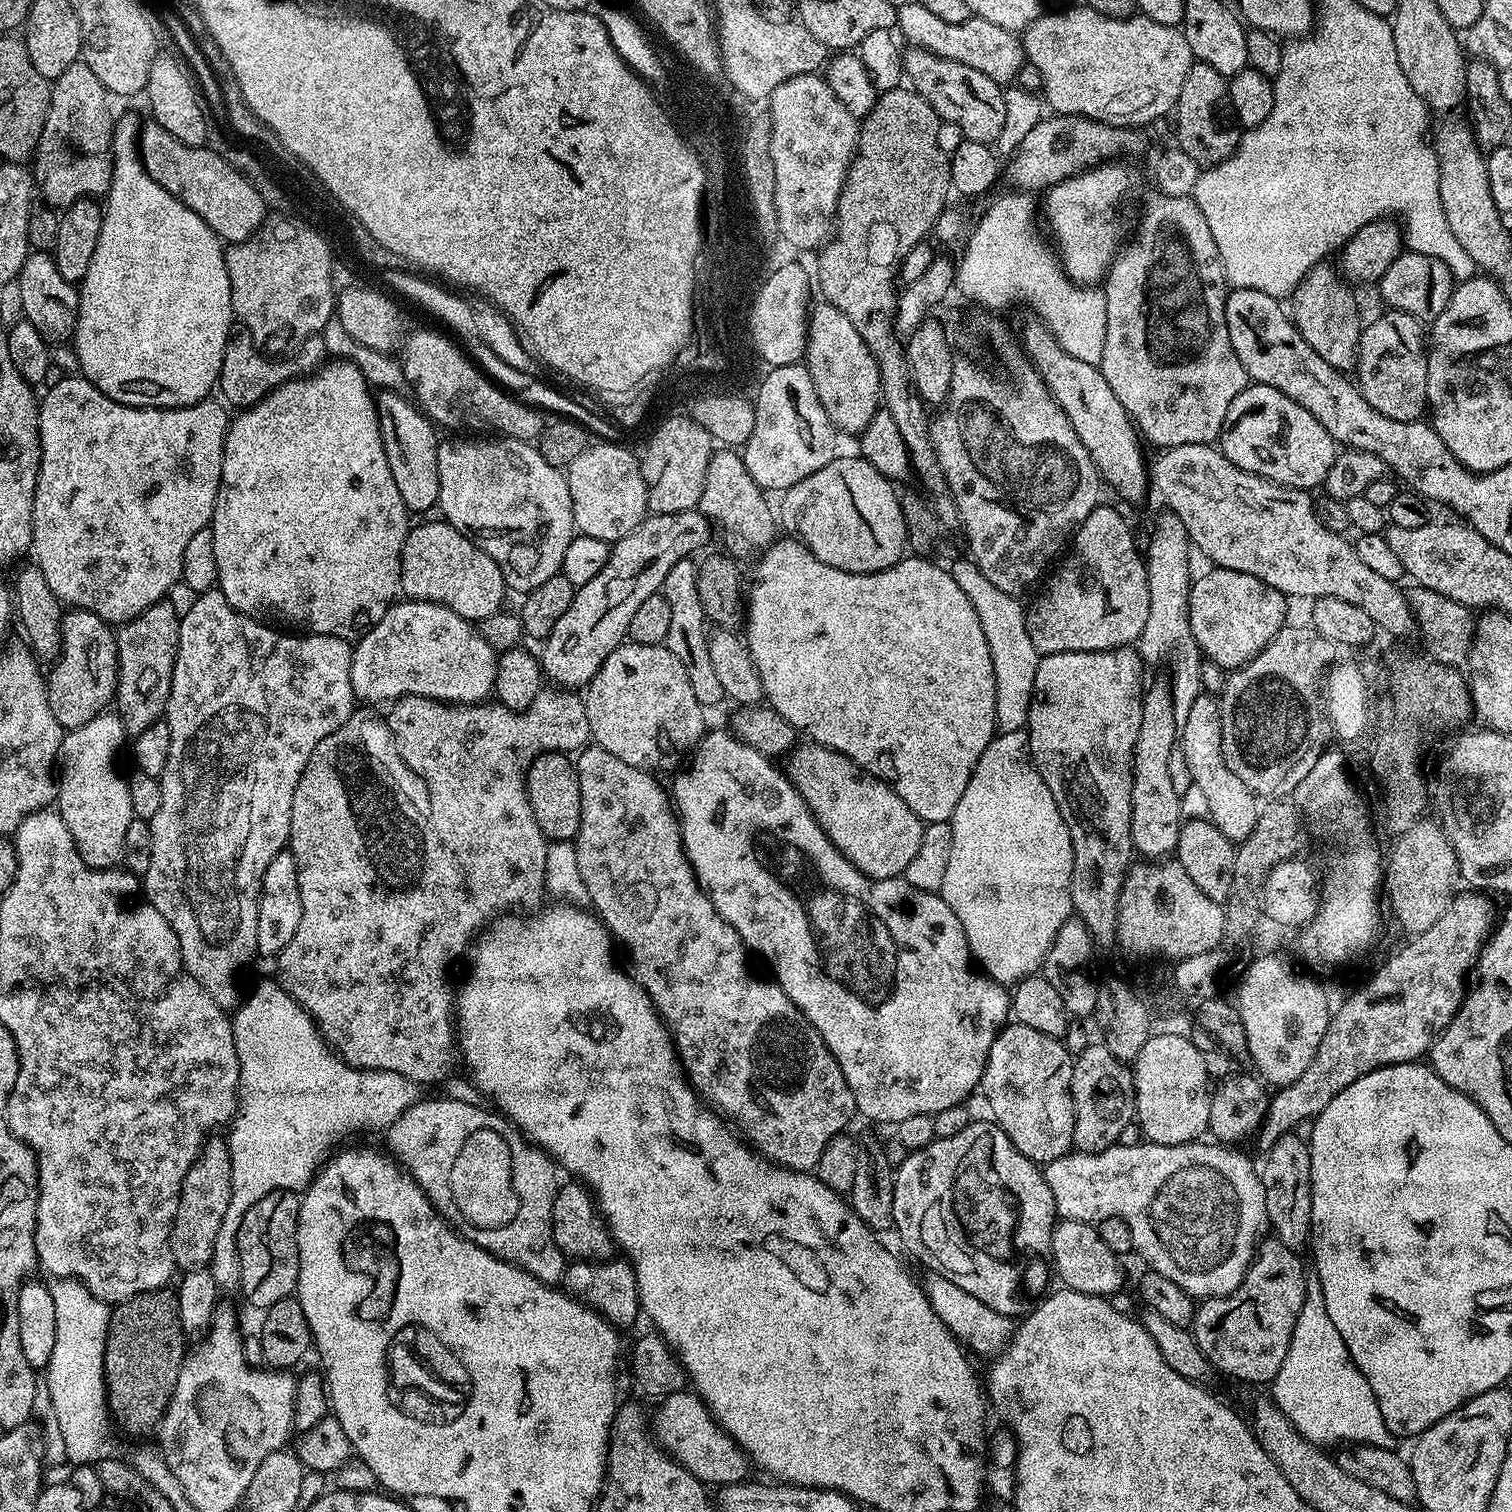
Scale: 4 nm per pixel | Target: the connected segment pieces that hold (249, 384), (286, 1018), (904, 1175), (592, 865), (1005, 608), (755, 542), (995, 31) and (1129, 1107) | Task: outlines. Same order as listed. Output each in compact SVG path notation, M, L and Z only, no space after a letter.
M233 334L226 342L226 354L222 354L218 392L221 392L219 395L229 405L237 404L235 406L237 409L251 408L265 394L274 391L280 384L285 384L287 380L294 380L301 374L307 374L319 368L328 359L329 355L323 335L306 338L306 342L302 342L300 349L291 358L269 358L253 344L251 336Z
M275 979L258 981L256 989L243 997L230 1019L240 1067L236 1114L226 1132L230 1150L230 1206L226 1206L218 1238L214 1238L210 1265L214 1282L221 1293L235 1293L239 1289L240 1259L236 1239L246 1210L250 1210L258 1198L266 1198L266 1194L274 1190L303 1193L324 1161L333 1155L343 1136L360 1132L363 1128L387 1129L407 1108L422 1098L421 1085L402 1074L394 1074L394 1070L352 1068L341 1060L320 1035L312 1015L297 1000L290 998Z
M973 1119L958 1134L950 1138L935 1139L930 1142L930 1146L919 1148L917 1152L908 1152L905 1160L895 1165L892 1185L894 1186L894 1214L892 1222L894 1232L900 1235L900 1240L904 1243L904 1248L916 1260L921 1260L925 1264L928 1272L937 1272L943 1278L948 1278L954 1282L959 1289L966 1290L992 1310L1009 1318L1020 1318L1025 1315L1029 1306L1035 1305L1037 1301L1045 1295L1049 1287L1048 1276L1050 1280L1050 1257L1052 1255L1052 1231L1056 1229L1058 1217L1056 1207L1054 1206L1054 1196L1050 1194L1050 1188L1044 1181L1044 1173L1026 1154L1022 1154L1010 1142L1001 1128L991 1119L985 1120Z
M599 746L585 747L575 757L574 763L582 794L582 814L574 843L578 854L578 870L582 873L582 882L586 882L588 891L587 903L593 904L591 907L595 915L604 921L604 925L613 937L619 943L620 940L624 943L624 948L628 951L628 960L632 963L631 971L634 973L634 979L643 988L645 994L652 999L652 1005L656 1007L660 1019L664 1021L672 1037L672 1043L676 1046L680 1067L688 1077L689 1084L692 1085L692 1089L701 1101L719 1113L721 1117L731 1121L742 1133L743 1139L765 1160L779 1164L781 1168L792 1168L795 1172L811 1173L816 1167L818 1158L822 1158L822 1150L826 1148L826 1142L834 1136L841 1135L847 1129L844 1127L851 1122L852 1116L857 1115L854 1094L842 1074L842 1066L838 1066L834 1054L830 1054L822 1034L814 1030L814 1026L805 1018L802 1010L798 1010L798 1006L794 1006L794 1002L786 998L786 994L779 986L772 982L763 984L762 981L752 977L752 972L748 969L749 949L744 947L742 938L734 930L734 926L730 926L730 922L723 920L718 910L714 910L708 893L696 881L692 864L688 860L688 855L684 853L684 843L680 837L680 821L676 819L674 804L665 785L663 788L652 777L655 775L651 771L626 766L622 758L614 758L610 750Z
M965 558L965 560L958 560L953 565L950 566L950 571L952 573L952 577L958 583L962 592L966 594L968 599L971 602L971 605L974 606L975 613L978 614L979 621L982 625L982 632L986 634L986 642L988 647L990 647L991 654L991 662L994 665L994 676L995 676L995 714L996 714L996 724L997 729L1000 732L1018 732L1021 731L1028 723L1028 716L1030 706L1032 705L1033 698L1033 688L1034 688L1034 679L1037 673L1037 666L1040 665L1040 653L1037 648L1034 646L1032 641L1030 640L1029 632L1026 630L1025 626L1025 618L1026 618L1026 610L1023 606L1023 603L1020 604L1017 600L1019 600L1013 593L1006 592L1004 590L1000 590L998 586L995 586L994 582L991 582L990 579L986 578L984 574L979 570L976 562L970 558Z
M728 446L713 451L710 466L706 466L706 482L702 486L698 511L711 520L717 529L724 528L724 544L728 547L726 552L731 559L737 562L751 561L777 539L778 520L773 509L772 512L768 509L767 498L765 489L759 488L754 478L750 478L739 451Z
M919 2L900 4L898 8L898 32L905 36L909 45L925 48L935 56L950 58L954 62L962 62L974 70L982 70L986 78L1001 86L1015 81L1020 75L1020 67L1026 63L1024 41L1017 33L1002 30L1002 26L994 26L994 22L986 22L982 18L972 16L966 22L942 22L935 14L930 14L926 6Z
M1092 1042L1089 1043L1086 1050L1082 1050L1072 1062L1072 1105L1074 1106L1074 1138L1072 1139L1075 1151L1078 1152L1101 1152L1107 1148L1112 1147L1113 1144L1117 1143L1121 1139L1120 1136L1124 1132L1124 1127L1129 1123L1130 1125L1134 1120L1134 1113L1136 1110L1136 1087L1132 1084L1132 1077L1134 1075L1133 1069L1129 1067L1127 1063L1119 1060L1114 1054L1110 1052L1107 1046L1103 1042Z

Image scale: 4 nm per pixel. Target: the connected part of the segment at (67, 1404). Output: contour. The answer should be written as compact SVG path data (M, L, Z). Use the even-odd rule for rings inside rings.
M62 1276L51 1281L52 1297L54 1298L54 1316L58 1325L58 1331L54 1338L54 1354L50 1354L50 1362L46 1369L48 1375L48 1400L52 1403L52 1416L56 1419L56 1428L60 1431L60 1440L64 1443L64 1456L72 1464L96 1465L99 1460L110 1459L117 1455L116 1440L112 1437L114 1433L114 1421L108 1411L108 1391L104 1389L104 1351L106 1350L106 1338L108 1337L108 1317L110 1308L105 1301L99 1300L80 1280L71 1280L68 1276Z

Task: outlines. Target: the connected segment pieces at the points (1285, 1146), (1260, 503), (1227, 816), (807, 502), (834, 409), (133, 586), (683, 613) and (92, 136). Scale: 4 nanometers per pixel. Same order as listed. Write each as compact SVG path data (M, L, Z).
M1295 1134L1278 1138L1274 1146L1263 1149L1259 1153L1260 1160L1255 1161L1256 1173L1262 1182L1262 1194L1266 1202L1266 1214L1275 1239L1281 1240L1294 1253L1301 1251L1300 1247L1309 1243L1312 1235L1312 1179L1310 1178L1310 1150L1307 1143Z
M1187 444L1165 448L1155 453L1156 461L1150 464L1150 484L1160 491L1167 511L1182 518L1186 534L1193 545L1196 544L1212 559L1217 568L1242 570L1242 574L1254 574L1262 578L1266 586L1274 586L1286 598L1292 596L1333 596L1358 606L1373 620L1381 633L1389 632L1392 638L1408 638L1417 627L1416 619L1408 605L1401 585L1395 580L1381 578L1374 574L1358 558L1356 545L1347 535L1322 526L1316 513L1313 497L1305 489L1294 488L1291 484L1279 484L1274 478L1266 477L1256 470L1239 468L1220 453L1219 447L1211 444Z
M1201 694L1194 698L1186 726L1179 729L1178 746L1184 752L1195 791L1200 791L1200 796L1208 807L1207 819L1218 826L1218 830L1222 830L1228 840L1239 842L1246 839L1260 816L1260 808L1256 804L1258 796L1248 789L1242 778L1238 778L1238 774L1234 774L1234 770L1230 770L1230 766L1226 766L1226 758L1222 754L1220 702L1215 695Z
M837 455L822 470L814 470L802 482L790 486L783 493L784 501L778 508L778 520L788 528L796 527L795 535L804 541L804 545L818 558L818 562L826 562L826 566L834 566L847 572L881 572L905 559L908 548L908 531L902 518L900 497L893 481L887 480L870 462L859 455Z
M813 303L808 314L808 347L804 349L803 363L832 427L840 434L859 434L870 426L870 418L882 408L878 362L854 322L850 322L838 306L819 303Z
M83 374L64 376L45 396L39 397L40 406L40 469L36 479L34 510L32 511L32 547L34 562L42 570L50 590L60 599L61 605L90 610L98 614L109 626L121 626L140 615L152 604L163 601L167 592L181 579L182 554L198 530L212 523L218 486L222 478L222 450L228 433L230 412L219 399L199 400L190 408L135 408L114 402Z
M689 558L674 562L674 566L670 566L666 574L666 582L662 589L666 603L670 606L670 630L666 646L670 654L674 654L674 658L678 658L678 662L682 662L682 666L686 669L686 675L690 678L690 686L694 689L694 698L698 698L698 702L702 705L711 706L719 700L723 701L725 694L710 663L709 629L704 628L706 617L702 610L702 598L698 598L699 573L697 561Z
M83 62L70 65L57 80L51 81L52 97L46 126L42 138L36 147L36 155L30 164L30 171L35 177L35 187L39 195L44 195L43 203L56 210L70 207L74 202L85 198L100 198L107 193L112 181L112 125L114 115L108 109L110 93L98 82L94 70Z

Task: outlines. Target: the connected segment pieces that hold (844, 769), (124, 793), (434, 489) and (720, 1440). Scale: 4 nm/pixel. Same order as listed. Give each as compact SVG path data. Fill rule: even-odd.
M801 743L787 753L787 760L786 775L789 782L798 790L798 794L802 794L813 818L822 826L837 850L872 880L903 877L906 866L910 866L922 842L925 823L918 818L918 814L914 814L914 810L910 810L910 806L906 806L906 802L902 802L902 798L898 798L891 784L878 779L874 774L863 772L850 758L821 744Z
M105 710L86 722L85 726L67 731L60 744L56 808L66 822L82 860L94 869L114 868L123 861L127 827L135 819L127 777L122 772L120 774L118 768L118 756L127 738L117 713Z
M380 390L374 396L382 442L386 446L386 462L390 462L394 486L398 486L398 494L402 494L402 502L407 506L409 513L428 514L440 502L437 429L407 395L400 395L404 394L396 390Z
M695 1391L672 1392L663 1397L651 1417L650 1428L654 1439L673 1460L677 1460L694 1478L706 1486L738 1484L745 1479L750 1461L734 1438L712 1417L711 1410Z

